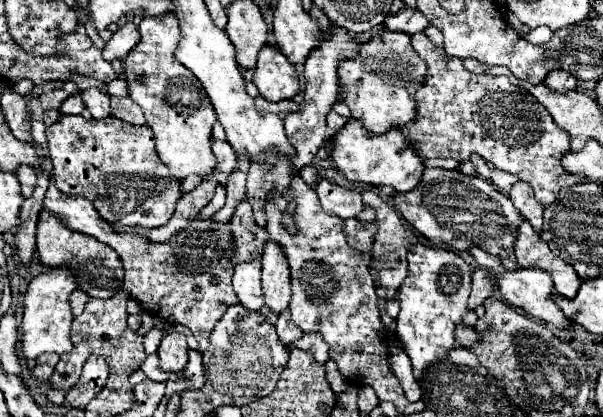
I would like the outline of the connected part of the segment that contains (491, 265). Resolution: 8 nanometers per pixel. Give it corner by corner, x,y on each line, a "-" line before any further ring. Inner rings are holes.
470,247
468,251
470,251
470,255
474,257
474,261
476,261
480,267
488,269
488,271
496,277
496,281
498,281
498,291
500,291
500,295
502,295
502,299
504,299
506,303
510,303
510,305
514,305
514,307
520,307
520,309
524,309
528,315
538,317
538,319
542,319
542,321
546,321
546,323
552,323
552,325
556,325
556,327
568,327
568,325
570,325
570,321
564,317
564,313
558,309
558,305
556,305
554,301
550,301
550,295
554,293
554,283
552,283
552,279
550,279
550,275
548,275
546,271
540,271
538,267
524,267
524,269
508,271
508,269
504,269
504,265
500,263
500,259
496,259
496,255
490,255
490,253
486,253
484,249
480,249
480,247

